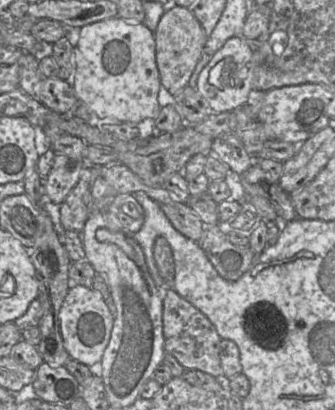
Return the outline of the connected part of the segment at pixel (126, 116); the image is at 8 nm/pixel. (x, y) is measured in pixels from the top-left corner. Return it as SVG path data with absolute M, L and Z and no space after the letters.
M114 17L81 27L79 41L74 47L72 88L78 100L99 118L115 118L122 124L133 125L145 119L156 119L161 110L158 103L160 87L154 32L143 23L128 22Z

